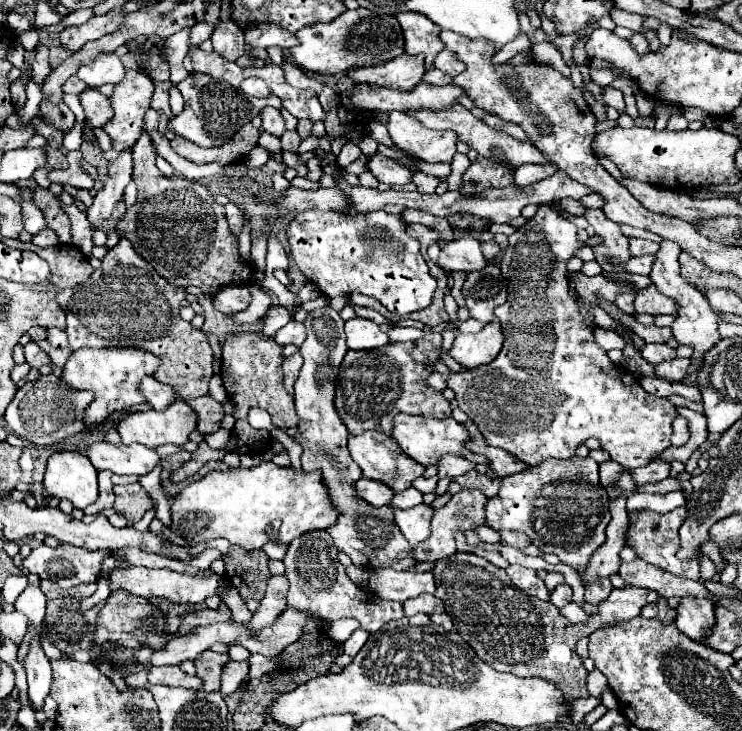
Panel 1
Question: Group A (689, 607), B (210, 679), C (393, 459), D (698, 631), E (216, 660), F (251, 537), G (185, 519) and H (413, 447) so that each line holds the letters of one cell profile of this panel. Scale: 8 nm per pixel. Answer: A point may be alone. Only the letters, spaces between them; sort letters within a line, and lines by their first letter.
A D
B E
C
F G
H

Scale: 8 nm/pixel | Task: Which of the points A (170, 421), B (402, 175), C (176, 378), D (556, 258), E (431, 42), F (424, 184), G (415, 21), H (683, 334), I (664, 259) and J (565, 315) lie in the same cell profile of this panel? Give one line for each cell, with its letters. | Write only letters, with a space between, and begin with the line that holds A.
A
B
C
D J
E G
F
H I

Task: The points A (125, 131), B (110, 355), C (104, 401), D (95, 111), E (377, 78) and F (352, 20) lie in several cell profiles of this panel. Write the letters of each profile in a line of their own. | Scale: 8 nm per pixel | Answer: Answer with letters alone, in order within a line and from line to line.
A
B C
D
E
F

